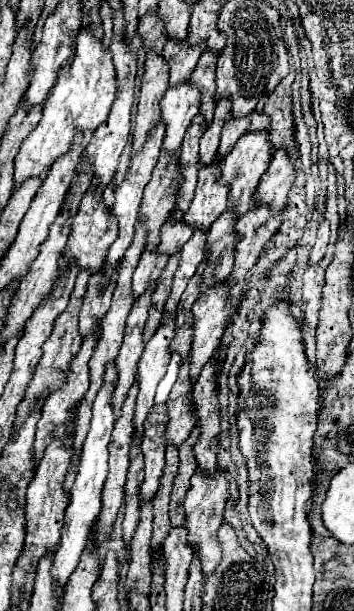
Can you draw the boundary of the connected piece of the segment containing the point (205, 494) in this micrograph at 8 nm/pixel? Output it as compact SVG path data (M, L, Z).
M200 467L196 469L196 473L192 475L192 487L186 493L186 501L184 501L184 509L186 509L186 527L188 527L188 541L194 547L194 551L200 553L202 559L202 569L204 575L208 577L214 571L214 565L220 563L220 543L218 543L218 527L222 525L222 515L226 509L226 503L230 499L228 493L228 479L216 471L216 475L206 477L204 471L200 471Z

